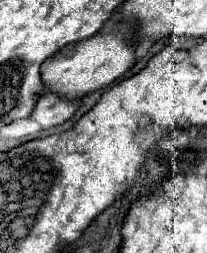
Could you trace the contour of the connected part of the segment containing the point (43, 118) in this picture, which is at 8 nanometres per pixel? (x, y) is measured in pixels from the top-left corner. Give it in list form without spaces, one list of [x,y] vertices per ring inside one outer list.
[[[45,93],[39,97],[39,101],[31,113],[31,119],[37,121],[41,125],[41,129],[57,127],[75,113],[77,103],[79,101],[63,101],[61,97],[57,97],[53,93]]]

